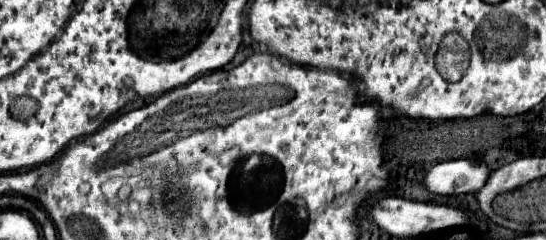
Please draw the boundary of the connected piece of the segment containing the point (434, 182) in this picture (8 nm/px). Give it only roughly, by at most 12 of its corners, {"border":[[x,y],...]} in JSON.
{"border":[[472,159],[434,165],[424,185],[438,195],[476,193],[492,169]]}

